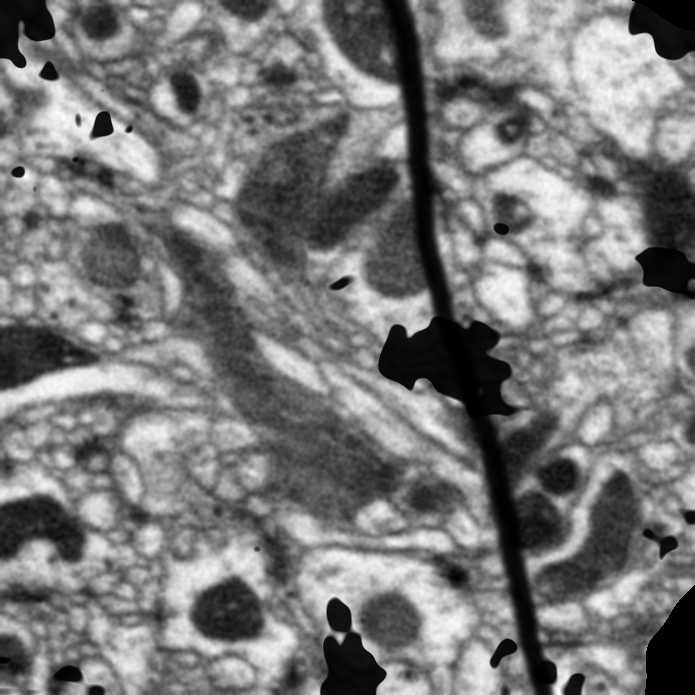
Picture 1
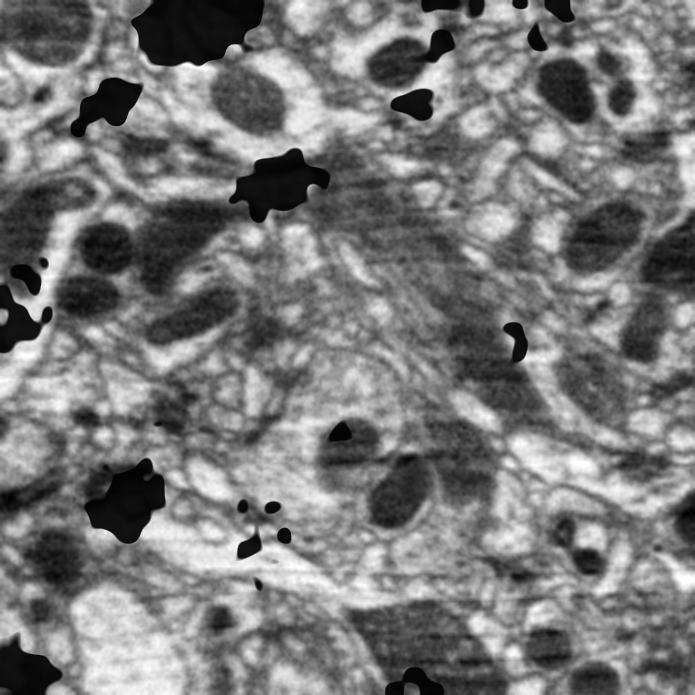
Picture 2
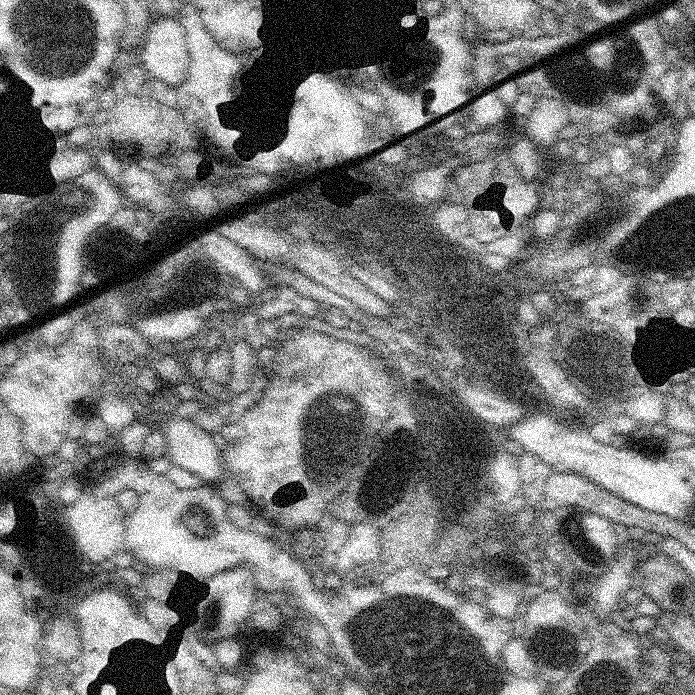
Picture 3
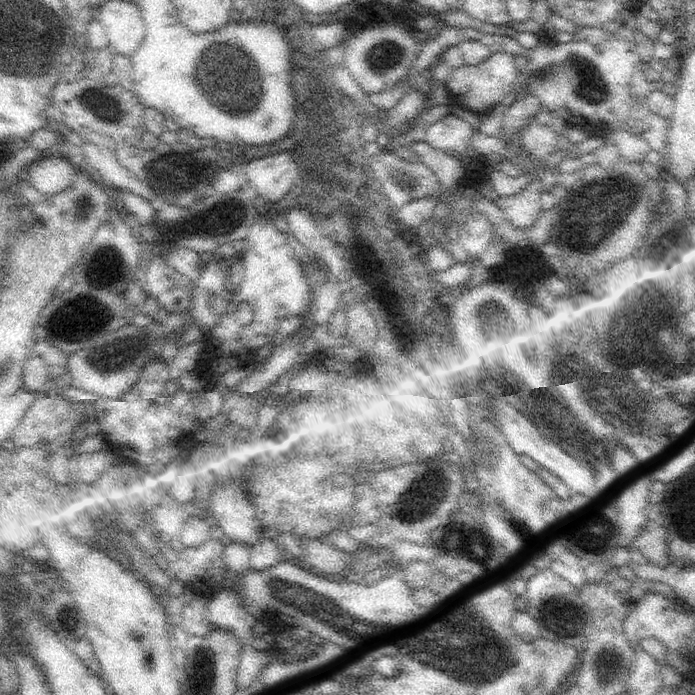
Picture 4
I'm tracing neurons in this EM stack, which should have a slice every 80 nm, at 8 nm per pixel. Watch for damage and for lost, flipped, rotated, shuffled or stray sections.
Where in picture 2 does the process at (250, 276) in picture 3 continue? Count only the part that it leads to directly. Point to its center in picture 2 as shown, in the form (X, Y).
(243, 268)

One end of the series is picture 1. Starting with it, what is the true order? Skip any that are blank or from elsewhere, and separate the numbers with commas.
1, 3, 2, 4

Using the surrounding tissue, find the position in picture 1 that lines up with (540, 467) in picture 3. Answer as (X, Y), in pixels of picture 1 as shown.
(203, 173)

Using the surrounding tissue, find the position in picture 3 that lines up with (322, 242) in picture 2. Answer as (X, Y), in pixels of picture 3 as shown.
(306, 231)

